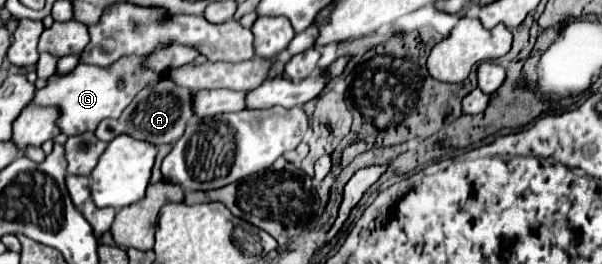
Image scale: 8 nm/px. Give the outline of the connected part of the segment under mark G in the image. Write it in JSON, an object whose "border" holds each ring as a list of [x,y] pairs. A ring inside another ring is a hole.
{"border":[[[124,57],[110,67],[96,67],[96,65],[86,65],[80,63],[74,71],[66,75],[54,75],[48,79],[46,87],[38,89],[30,101],[30,105],[38,107],[54,107],[58,109],[58,119],[56,127],[60,129],[62,135],[74,137],[82,135],[86,131],[94,131],[102,119],[116,119],[128,107],[128,103],[136,97],[136,93],[144,87],[152,87],[160,77],[154,73],[142,69],[142,61],[146,57]],[[124,79],[124,89],[118,87],[118,83]]]}

